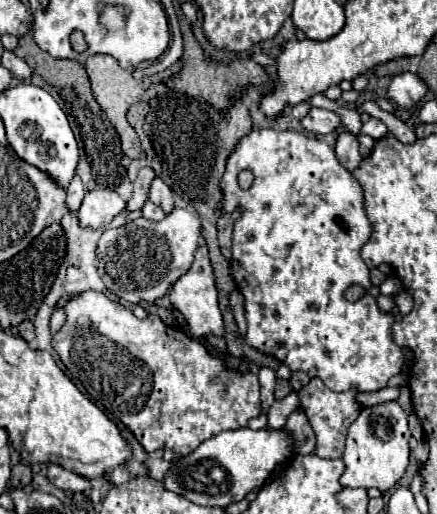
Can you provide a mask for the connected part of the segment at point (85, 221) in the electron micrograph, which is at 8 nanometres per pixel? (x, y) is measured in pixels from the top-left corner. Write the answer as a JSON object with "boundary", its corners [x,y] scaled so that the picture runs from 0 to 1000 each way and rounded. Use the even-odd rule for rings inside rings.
{"boundary":[[[227,362],[195,377],[190,397],[176,409],[176,424],[185,444],[227,447],[227,444],[240,444],[281,405],[286,405],[286,393],[263,370]]]}

